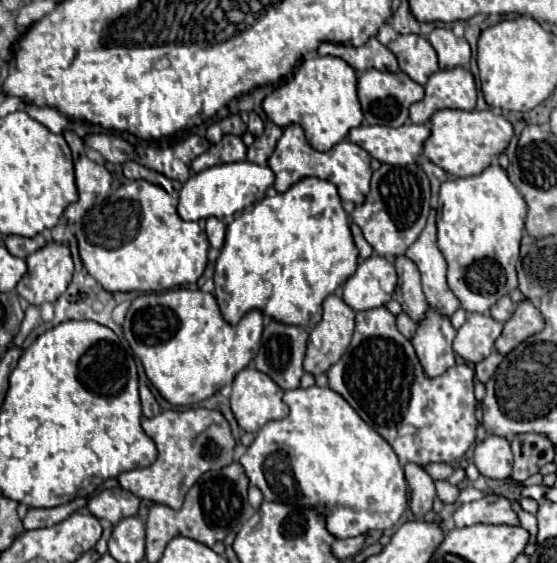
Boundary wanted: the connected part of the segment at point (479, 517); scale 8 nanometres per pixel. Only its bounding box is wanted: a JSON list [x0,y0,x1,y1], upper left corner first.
[454,494,520,528]

